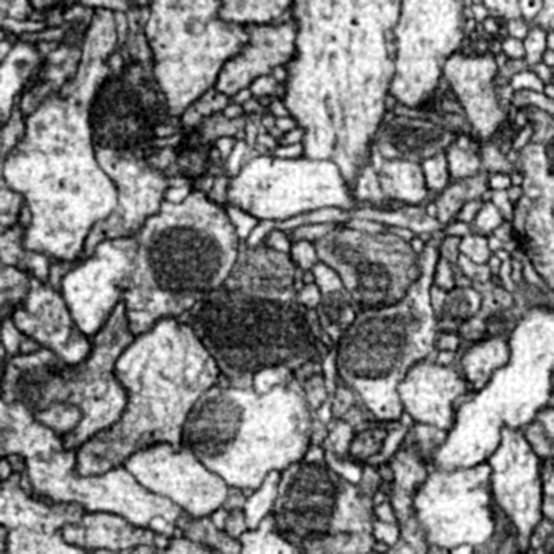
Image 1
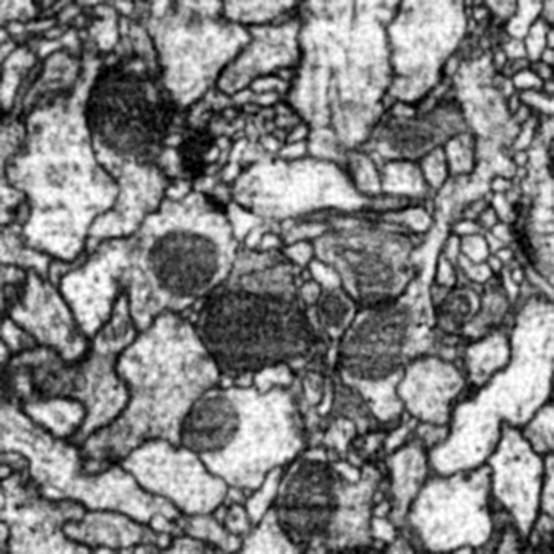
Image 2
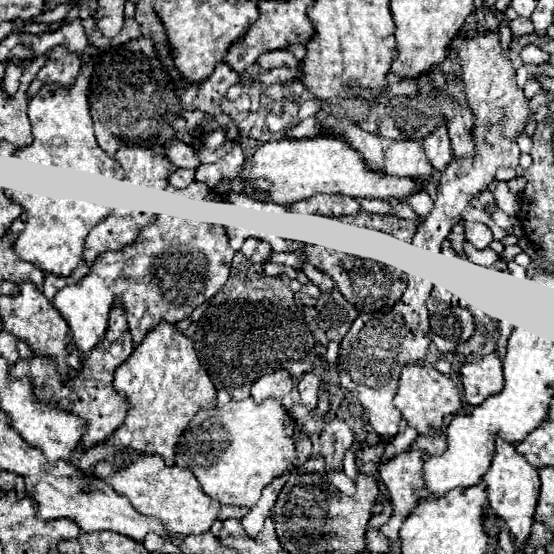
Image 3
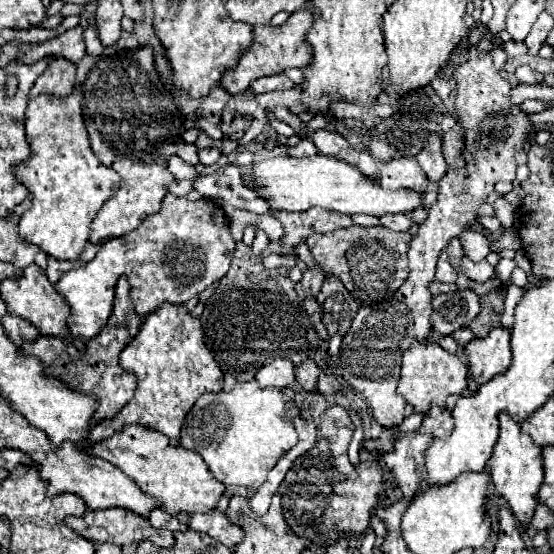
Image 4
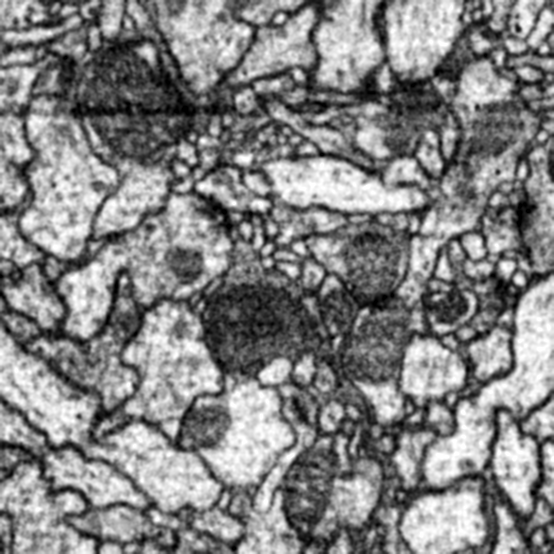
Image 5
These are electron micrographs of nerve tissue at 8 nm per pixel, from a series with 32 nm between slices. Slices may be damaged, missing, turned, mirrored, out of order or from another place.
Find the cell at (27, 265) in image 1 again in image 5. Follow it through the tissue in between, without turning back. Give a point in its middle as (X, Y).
(4, 226)

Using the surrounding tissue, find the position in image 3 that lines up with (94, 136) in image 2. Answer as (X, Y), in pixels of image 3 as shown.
(97, 124)

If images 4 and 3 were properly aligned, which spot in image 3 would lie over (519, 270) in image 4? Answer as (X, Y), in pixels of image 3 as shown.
(523, 255)

